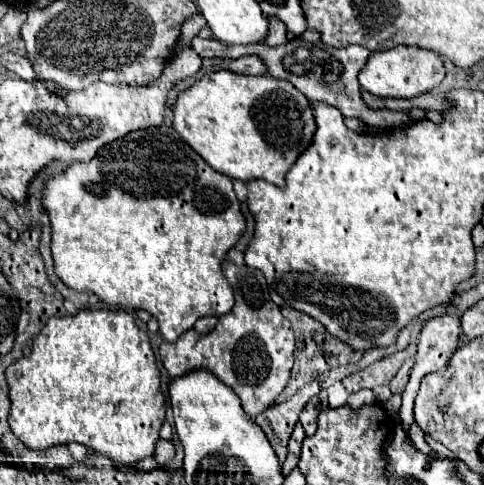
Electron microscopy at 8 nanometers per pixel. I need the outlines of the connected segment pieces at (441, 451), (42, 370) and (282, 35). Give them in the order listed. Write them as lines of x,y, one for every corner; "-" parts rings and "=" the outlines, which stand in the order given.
425,434
425,440
429,444
429,446
433,449
435,455
440,458
449,458
449,459
457,459
454,454
448,450
444,445
439,442
436,442
428,434
=
82,310
76,316
60,316
60,318
50,318
42,332
34,338
32,354
30,358
20,358
6,370
8,378
8,388
10,388
10,400
12,400
12,410
10,410
10,428
22,440
28,448
34,450
44,450
52,448
58,444
70,444
70,442
80,442
88,448
92,448
98,454
108,456
116,464
124,466
134,466
138,460
144,460
146,456
154,454
154,446
160,438
160,426
166,418
166,394
160,390
160,372
156,368
156,358
150,346
150,340
146,332
142,332
136,326
136,320
124,312
124,310
=
270,18
268,20
268,36
266,36
266,42
268,44
284,44
288,38
286,38
286,28
284,24
280,24
280,20
274,20

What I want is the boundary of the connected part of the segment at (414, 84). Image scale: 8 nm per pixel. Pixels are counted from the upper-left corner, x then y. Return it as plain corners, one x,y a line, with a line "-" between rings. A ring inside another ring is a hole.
396,46
384,52
372,52
366,66
360,70
358,82
364,90
374,96
392,96
392,98
414,98
436,88
446,76
442,58
424,48
416,46

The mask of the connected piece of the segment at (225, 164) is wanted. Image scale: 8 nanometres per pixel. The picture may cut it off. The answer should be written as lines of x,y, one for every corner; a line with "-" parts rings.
228,68
208,72
174,104
174,130
214,170
242,182
264,178
284,184
288,168
312,144
316,122
310,100
292,84
264,76
240,76

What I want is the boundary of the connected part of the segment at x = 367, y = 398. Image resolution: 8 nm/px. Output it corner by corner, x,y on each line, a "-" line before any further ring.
366,388
366,390
358,390
358,392
350,394
348,404
352,404
352,408
360,408
360,406
364,406
364,404
370,404
372,400
376,400
376,398
374,398
372,390

